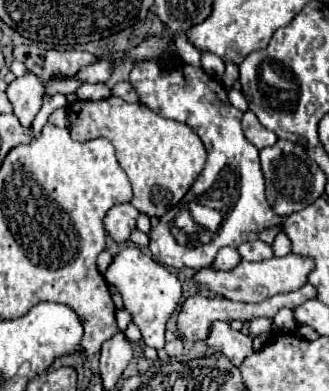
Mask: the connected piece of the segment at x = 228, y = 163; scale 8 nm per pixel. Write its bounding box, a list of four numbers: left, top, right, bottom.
[130,63,284,267]

